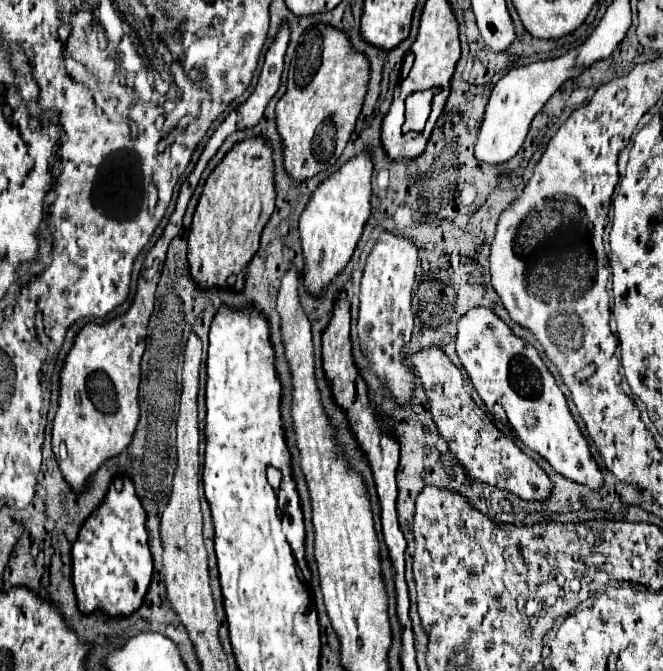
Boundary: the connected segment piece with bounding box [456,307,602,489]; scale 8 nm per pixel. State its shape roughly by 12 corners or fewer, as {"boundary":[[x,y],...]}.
{"boundary":[[490,309],[456,353],[486,409],[566,479],[602,485],[536,349]]}

